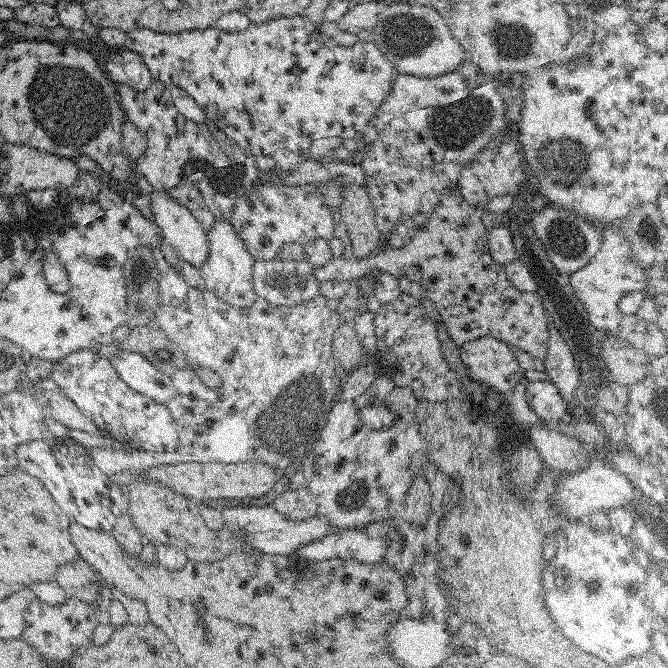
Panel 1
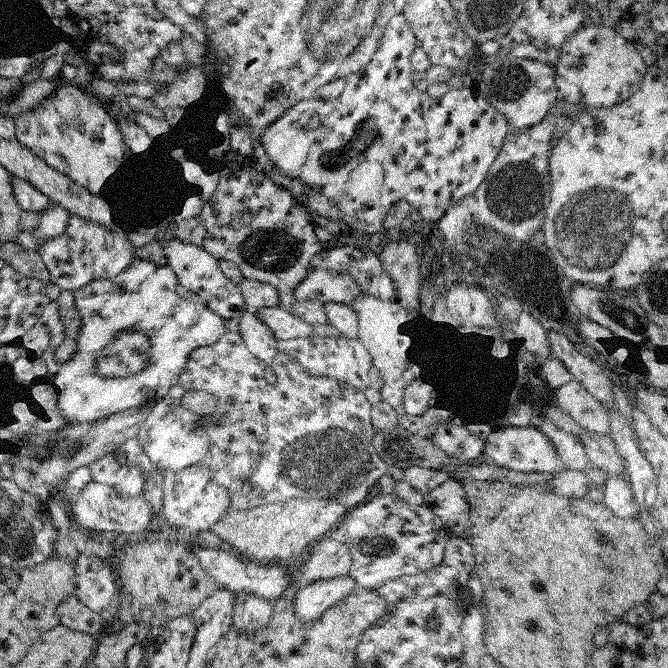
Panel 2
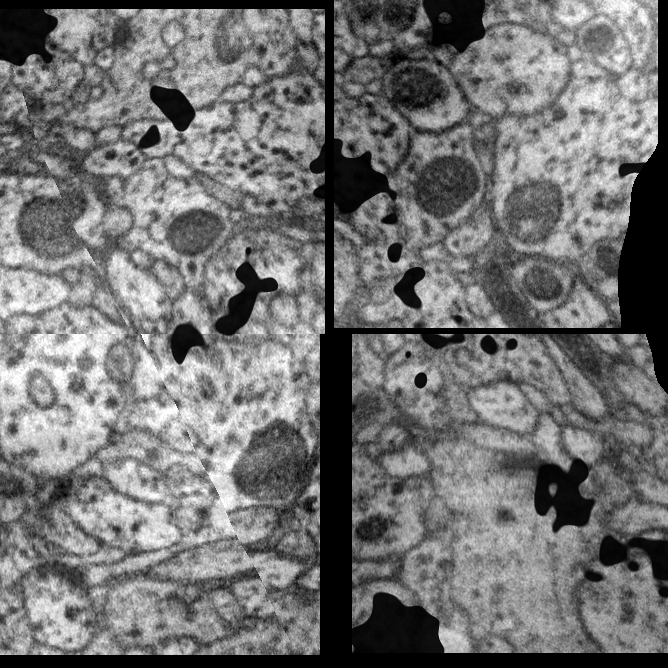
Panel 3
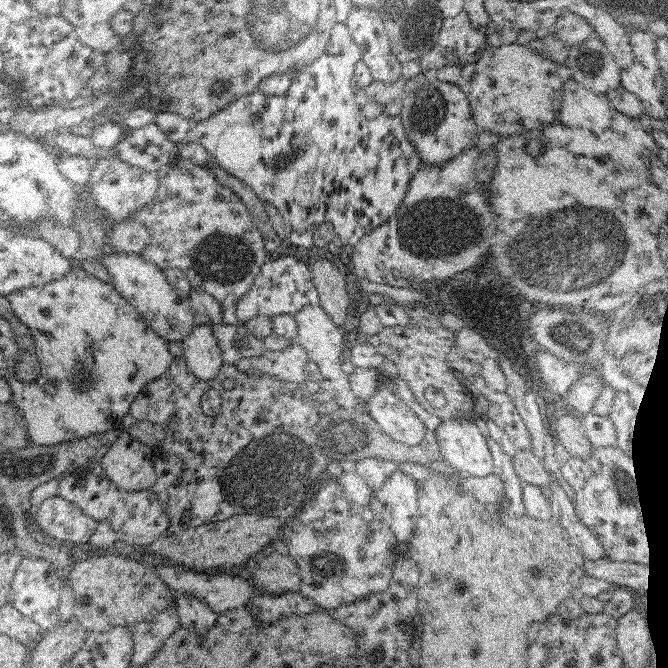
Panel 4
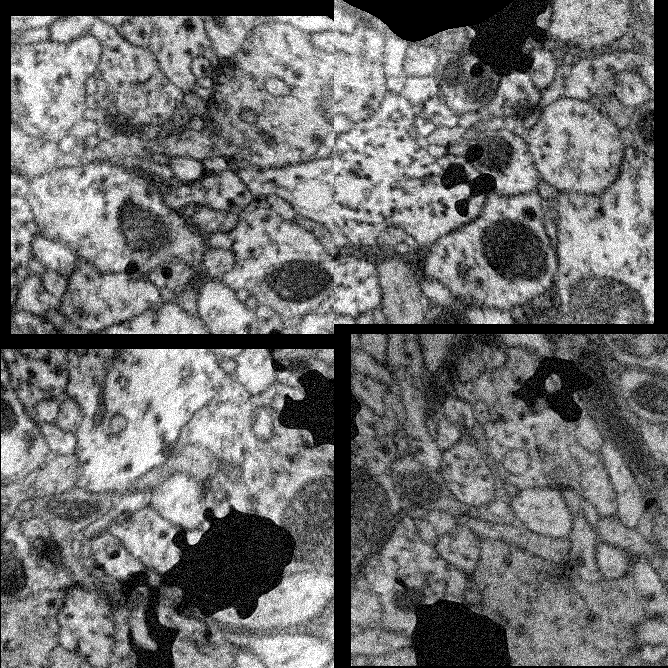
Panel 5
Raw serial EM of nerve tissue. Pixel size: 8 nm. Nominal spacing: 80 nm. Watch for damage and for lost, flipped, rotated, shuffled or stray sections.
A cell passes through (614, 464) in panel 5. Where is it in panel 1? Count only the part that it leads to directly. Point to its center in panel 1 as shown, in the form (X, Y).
(561, 369)

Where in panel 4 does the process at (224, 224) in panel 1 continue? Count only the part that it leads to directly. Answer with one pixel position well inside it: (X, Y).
(203, 354)

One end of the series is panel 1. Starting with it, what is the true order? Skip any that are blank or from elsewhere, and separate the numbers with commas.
1, 3, 5, 4, 2

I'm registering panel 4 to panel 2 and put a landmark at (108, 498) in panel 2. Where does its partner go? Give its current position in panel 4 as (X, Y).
(65, 514)

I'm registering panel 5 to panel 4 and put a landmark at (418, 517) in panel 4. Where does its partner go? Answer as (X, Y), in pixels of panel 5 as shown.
(482, 563)

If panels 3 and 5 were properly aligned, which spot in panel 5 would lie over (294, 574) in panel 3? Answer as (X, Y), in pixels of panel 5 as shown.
(356, 636)

